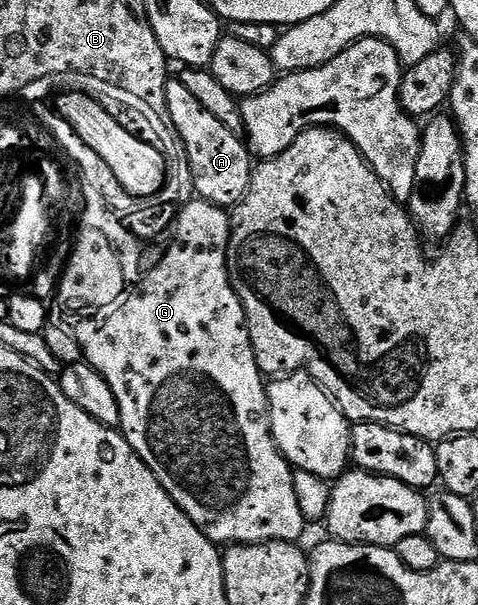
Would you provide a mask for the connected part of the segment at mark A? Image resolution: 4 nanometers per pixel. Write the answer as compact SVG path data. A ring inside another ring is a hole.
M178 80L168 81L165 104L169 112L170 129L179 137L188 156L196 195L214 206L234 208L245 196L251 183L253 155L243 138L233 136L221 120L216 120Z

